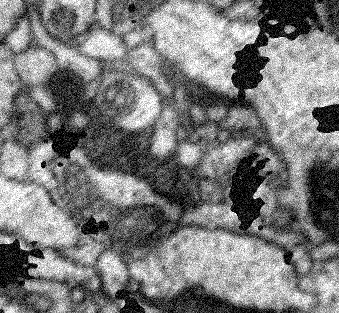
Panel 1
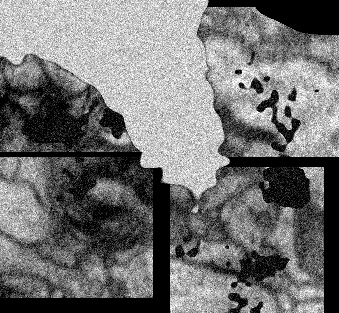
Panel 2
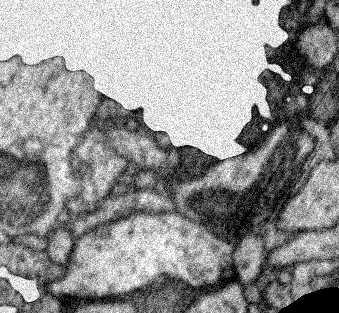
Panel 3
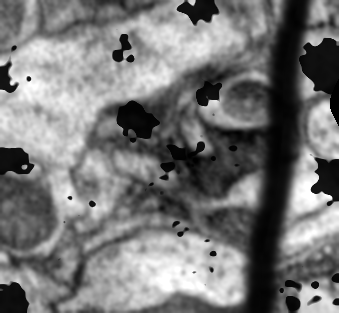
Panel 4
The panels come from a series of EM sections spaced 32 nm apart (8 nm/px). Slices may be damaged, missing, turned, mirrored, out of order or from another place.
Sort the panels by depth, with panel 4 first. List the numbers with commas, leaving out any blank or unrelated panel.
4, 3, 1, 2

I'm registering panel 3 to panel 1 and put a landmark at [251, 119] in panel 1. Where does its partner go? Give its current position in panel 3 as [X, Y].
[105, 106]

